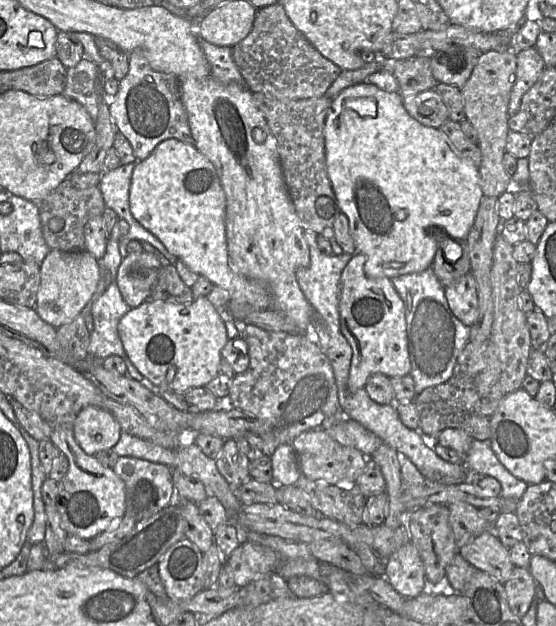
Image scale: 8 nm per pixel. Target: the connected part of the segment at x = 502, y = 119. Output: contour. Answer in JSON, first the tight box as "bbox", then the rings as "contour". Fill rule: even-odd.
{"bbox":[461,51,517,198],"contour":[[[488,51],[480,54],[478,62],[465,85],[461,88],[466,118],[478,134],[481,164],[478,168],[480,186],[485,197],[498,198],[511,182],[503,166],[506,153],[509,114],[508,106],[516,78],[517,58],[513,51]]]}

